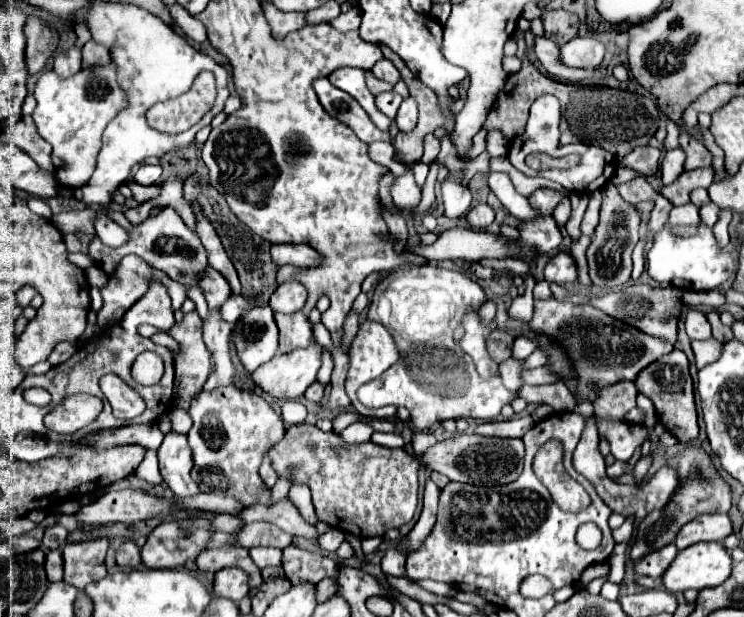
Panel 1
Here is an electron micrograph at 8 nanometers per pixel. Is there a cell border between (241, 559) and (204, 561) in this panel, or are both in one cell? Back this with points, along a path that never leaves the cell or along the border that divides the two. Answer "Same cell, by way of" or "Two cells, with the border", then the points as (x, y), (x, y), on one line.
Same cell, by way of (215, 553)

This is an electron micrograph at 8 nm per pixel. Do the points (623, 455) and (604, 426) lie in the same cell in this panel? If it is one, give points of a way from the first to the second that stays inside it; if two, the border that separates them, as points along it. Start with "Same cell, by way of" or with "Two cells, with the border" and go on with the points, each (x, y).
Same cell, by way of (614, 439)

